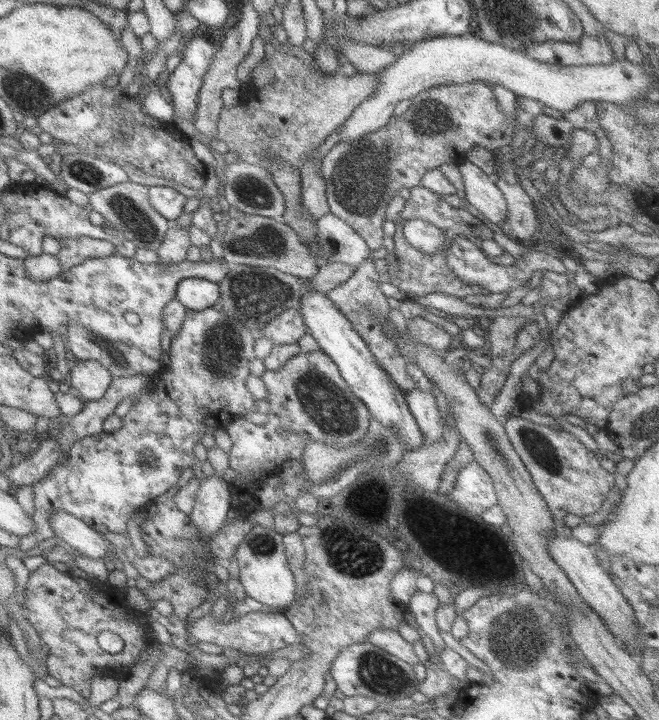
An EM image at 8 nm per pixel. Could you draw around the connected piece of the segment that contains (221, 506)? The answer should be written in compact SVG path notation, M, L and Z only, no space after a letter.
M216 475L205 476L200 480L190 522L198 530L198 536L210 538L224 524L230 510L228 482Z

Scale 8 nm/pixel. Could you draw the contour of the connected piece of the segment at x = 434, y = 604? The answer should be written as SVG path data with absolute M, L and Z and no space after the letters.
M422 591L412 593L410 602L407 604L409 614L415 619L416 625L419 627L420 635L430 638L437 656L446 647L435 622L435 613L439 604L440 600L435 593Z

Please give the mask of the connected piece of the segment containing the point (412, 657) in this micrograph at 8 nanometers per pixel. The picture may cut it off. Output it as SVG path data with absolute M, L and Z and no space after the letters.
M387 629L376 630L365 639L365 643L387 654L396 656L399 660L411 666L420 663L413 650L413 644L406 643L397 631Z

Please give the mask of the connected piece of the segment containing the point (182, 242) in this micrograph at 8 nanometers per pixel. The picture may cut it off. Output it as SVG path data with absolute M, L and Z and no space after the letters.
M172 222L171 228L164 235L156 253L158 253L158 265L178 264L186 259L186 253L190 248L189 228L179 228Z

